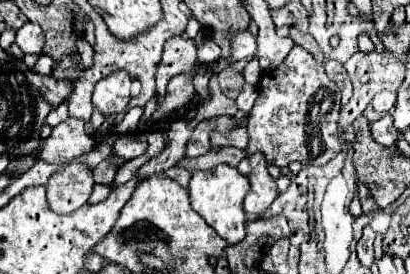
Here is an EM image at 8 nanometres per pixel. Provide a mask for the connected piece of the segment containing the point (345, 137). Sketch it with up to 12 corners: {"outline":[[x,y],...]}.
{"outline":[[303,47],[265,71],[245,149],[177,165],[329,163],[351,143],[341,93]]}

